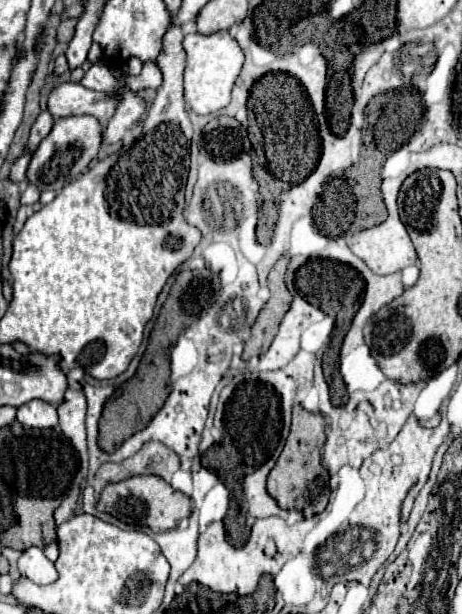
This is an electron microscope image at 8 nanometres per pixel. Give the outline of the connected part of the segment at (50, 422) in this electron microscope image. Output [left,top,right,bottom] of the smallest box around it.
[18,400,58,428]

